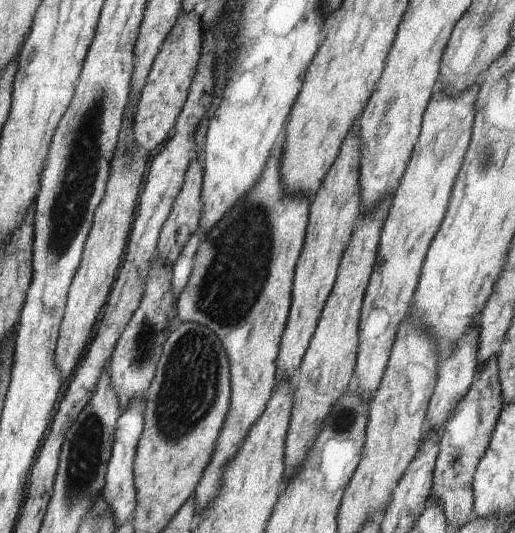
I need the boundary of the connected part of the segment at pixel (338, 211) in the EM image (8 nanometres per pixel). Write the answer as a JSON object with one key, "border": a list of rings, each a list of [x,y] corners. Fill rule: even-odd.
{"border":[[[355,130],[346,134],[334,163],[309,202],[303,244],[293,267],[289,312],[279,339],[275,381],[288,382],[297,370],[315,330],[321,309],[330,293],[340,256],[352,235],[352,223],[360,213],[358,172],[359,141]]]}

